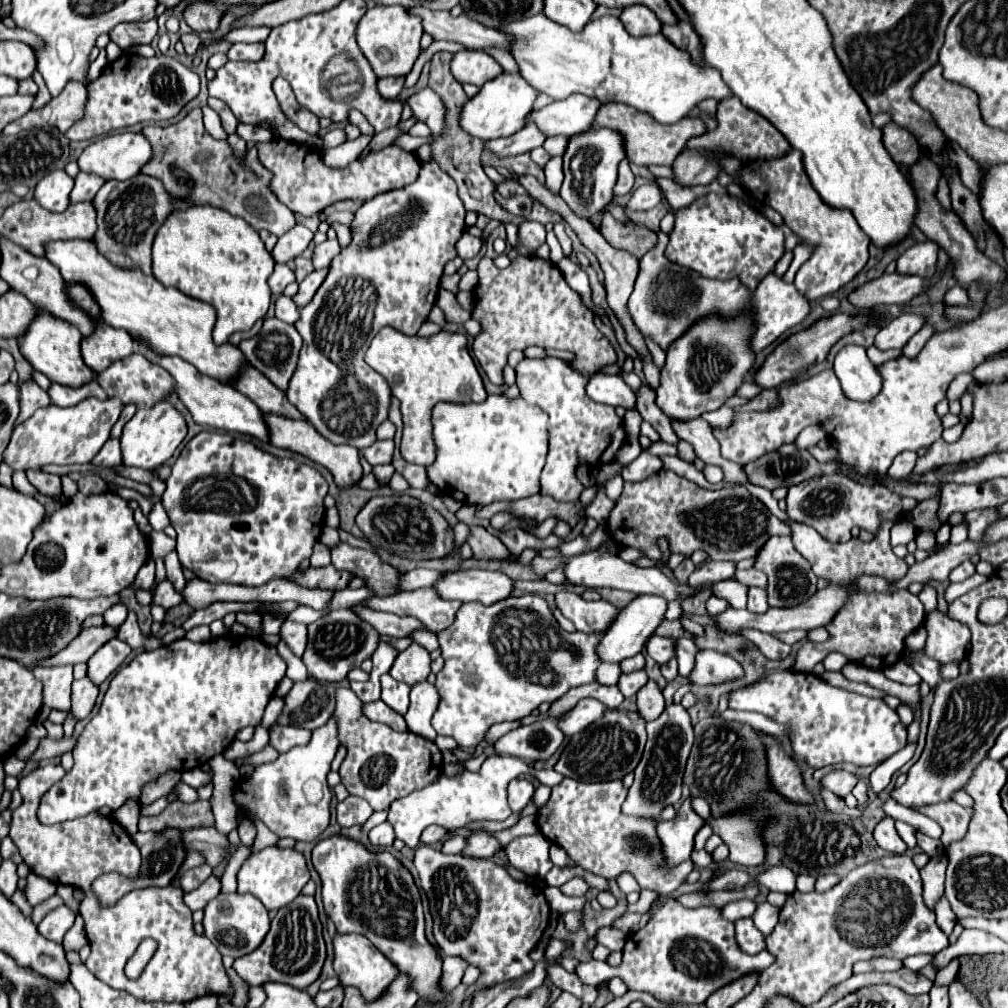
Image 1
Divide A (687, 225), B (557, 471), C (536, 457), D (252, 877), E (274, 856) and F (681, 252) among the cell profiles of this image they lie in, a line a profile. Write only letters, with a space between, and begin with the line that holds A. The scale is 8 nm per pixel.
A F
B
C
D E

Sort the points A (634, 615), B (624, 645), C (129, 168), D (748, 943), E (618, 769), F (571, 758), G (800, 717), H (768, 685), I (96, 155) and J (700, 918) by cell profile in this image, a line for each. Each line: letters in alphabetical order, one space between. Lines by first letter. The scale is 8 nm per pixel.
A B
C I
D
E F
G H
J

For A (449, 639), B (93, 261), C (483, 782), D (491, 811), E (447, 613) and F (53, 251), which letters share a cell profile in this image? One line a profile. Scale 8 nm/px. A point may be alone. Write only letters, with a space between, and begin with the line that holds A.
A
B F
C D
E

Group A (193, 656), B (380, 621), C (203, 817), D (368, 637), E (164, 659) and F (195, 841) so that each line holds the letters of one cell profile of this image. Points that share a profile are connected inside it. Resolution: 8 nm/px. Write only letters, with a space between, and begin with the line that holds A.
A E
B
C
D
F

